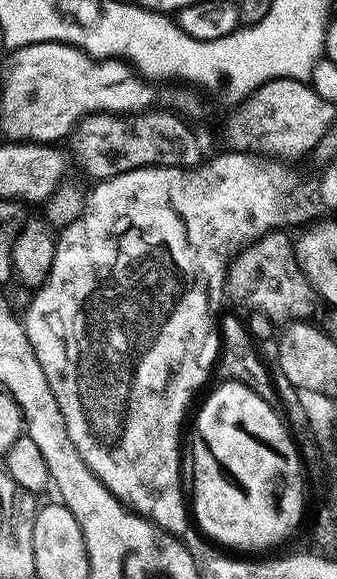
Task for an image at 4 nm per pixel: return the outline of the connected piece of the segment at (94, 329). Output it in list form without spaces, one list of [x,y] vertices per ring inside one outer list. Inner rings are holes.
[[[225,150],[215,160],[202,163],[198,168],[140,168],[113,176],[109,180],[94,183],[93,193],[89,192],[87,203],[74,221],[63,228],[56,241],[53,264],[45,278],[40,282],[38,291],[23,315],[25,333],[51,382],[55,402],[63,410],[63,422],[67,422],[67,434],[75,442],[75,450],[87,462],[87,466],[119,498],[126,508],[144,516],[152,524],[181,538],[191,528],[191,508],[187,503],[187,492],[181,489],[181,423],[185,420],[185,411],[193,400],[193,395],[214,375],[222,344],[219,331],[219,313],[221,299],[227,296],[227,261],[231,254],[238,251],[239,245],[248,246],[273,228],[285,228],[288,224],[297,224],[305,216],[305,204],[297,200],[293,208],[284,210],[280,205],[287,200],[297,199],[301,192],[297,189],[297,176],[288,163],[276,158],[262,158],[257,154],[248,154],[236,150]]]

